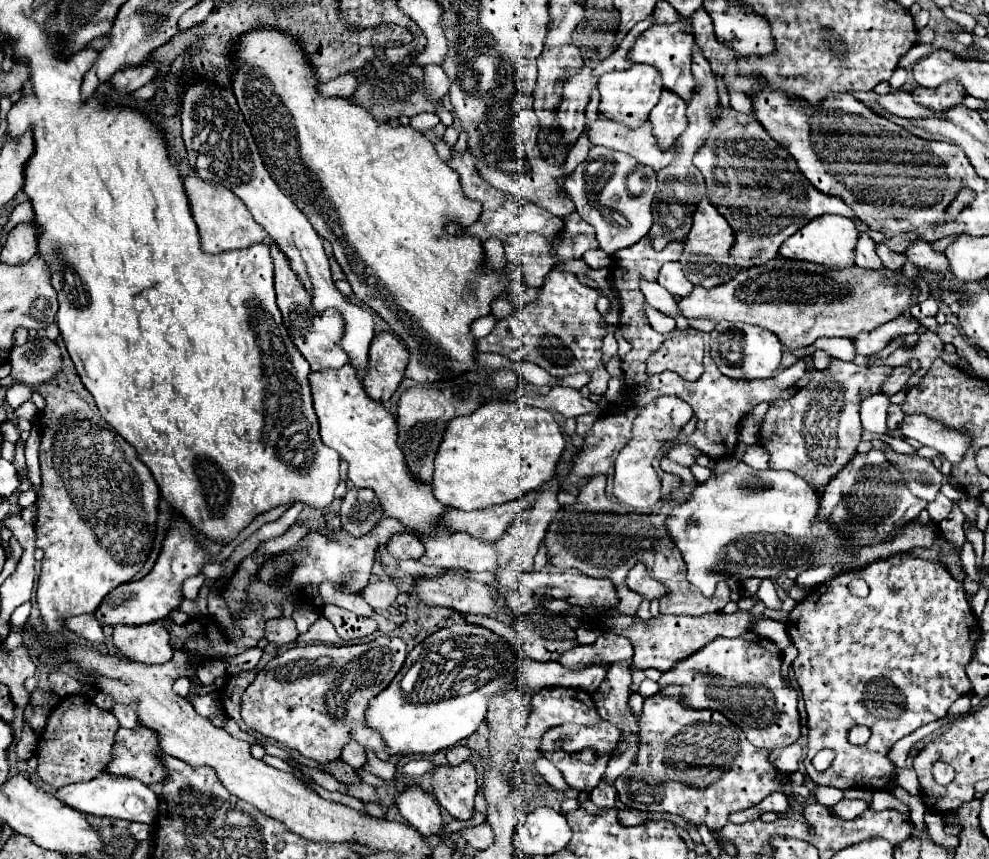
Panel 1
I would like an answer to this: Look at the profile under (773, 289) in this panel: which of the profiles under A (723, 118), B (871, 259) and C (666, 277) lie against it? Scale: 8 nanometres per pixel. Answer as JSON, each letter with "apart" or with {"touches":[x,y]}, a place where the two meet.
{"A":{"touches":[755,265]},"B":{"touches":[867,267]},"C":{"touches":[688,293]}}

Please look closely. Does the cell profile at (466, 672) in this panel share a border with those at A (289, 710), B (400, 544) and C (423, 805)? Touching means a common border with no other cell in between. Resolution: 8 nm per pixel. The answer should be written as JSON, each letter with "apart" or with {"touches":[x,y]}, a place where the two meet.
{"A":{"touches":[372,700]},"B":"apart","C":"apart"}

